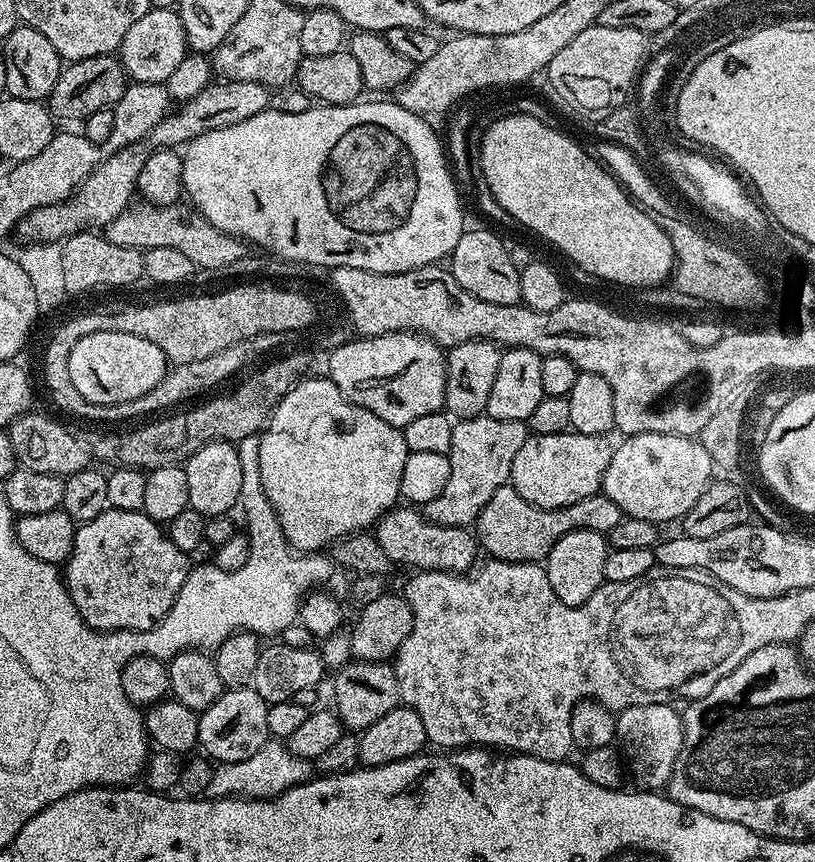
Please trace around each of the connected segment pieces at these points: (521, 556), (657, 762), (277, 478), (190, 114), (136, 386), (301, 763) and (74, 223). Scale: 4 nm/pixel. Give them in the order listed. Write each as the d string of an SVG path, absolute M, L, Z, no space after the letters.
M507 483L494 490L490 502L482 506L482 514L478 514L474 525L474 535L479 547L483 551L485 548L493 560L538 564L548 559L550 550L554 550L554 542L570 534L570 530L594 530L607 534L618 526L621 518L618 502L610 502L610 498L603 494L582 498L582 502L561 508L539 508L526 502L526 498Z
M647 704L630 706L615 717L616 737L627 775L637 789L649 792L660 792L667 789L674 762L684 741L684 718L679 711L675 712L672 704Z
M330 378L312 379L301 380L285 394L282 402L273 412L271 420L268 421L267 428L259 433L260 446L258 450L258 470L262 470L262 490L266 494L266 498L270 498L270 506L274 506L274 514L278 514L278 522L292 547L297 552L305 554L327 549L337 540L343 540L345 536L353 536L356 532L371 529L376 521L381 520L390 509L397 507L398 501L401 499L402 466L406 466L406 458L409 454L401 429L390 426L390 422L382 422L382 418L378 418L378 414L370 414L370 410L350 402Z
M210 82L201 92L194 94L194 98L183 101L176 116L175 112L166 115L162 122L158 122L158 126L154 126L150 137L151 147L179 149L196 136L206 134L210 130L222 130L222 126L234 126L238 122L244 122L246 118L254 118L254 114L269 111L269 108L270 90L258 82Z
M96 333L75 343L69 354L71 381L78 394L95 404L121 404L142 398L162 382L170 361L146 338L134 334Z
M272 738L262 746L262 750L258 750L258 754L242 758L242 762L216 764L212 769L212 781L208 786L207 795L212 798L242 796L249 800L273 800L286 790L305 784L313 779L313 776L313 761L298 758L298 754L289 750L287 743Z
M144 142L131 144L128 148L105 155L104 161L88 173L73 195L56 204L33 209L20 221L18 232L28 242L63 242L79 232L103 229L133 203L138 170L142 170L142 162L146 162L150 151L149 145L146 145Z

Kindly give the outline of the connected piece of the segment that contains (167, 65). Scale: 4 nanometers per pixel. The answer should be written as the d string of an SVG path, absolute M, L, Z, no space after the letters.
M151 8L122 38L118 59L125 72L137 84L167 84L189 51L188 39L182 30L182 18L176 8Z

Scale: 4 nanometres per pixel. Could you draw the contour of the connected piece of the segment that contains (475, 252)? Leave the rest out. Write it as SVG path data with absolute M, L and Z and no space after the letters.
M484 226L480 230L464 232L458 238L458 246L454 246L450 257L450 271L454 282L462 286L474 298L482 298L482 302L494 302L494 306L510 306L521 303L520 269L512 261L508 253L508 244Z

